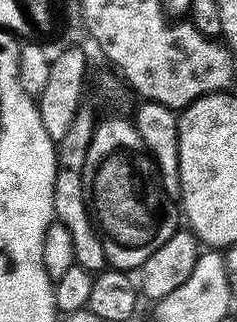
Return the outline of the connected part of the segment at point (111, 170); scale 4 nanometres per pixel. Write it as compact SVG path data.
M131 118L128 119L103 119L97 122L92 140L88 146L86 153L86 165L84 166L84 200L88 206L88 212L92 218L94 229L98 233L98 237L102 241L102 249L106 249L106 257L108 258L107 266L117 271L126 271L129 273L135 272L144 262L146 257L150 257L150 253L154 253L154 249L159 249L160 246L166 245L166 241L170 241L170 237L177 231L178 223L176 223L176 215L178 219L178 211L172 208L173 200L165 193L164 188L160 185L156 162L152 160L152 156L148 154L146 145L142 141L142 137L138 133L135 122Z

